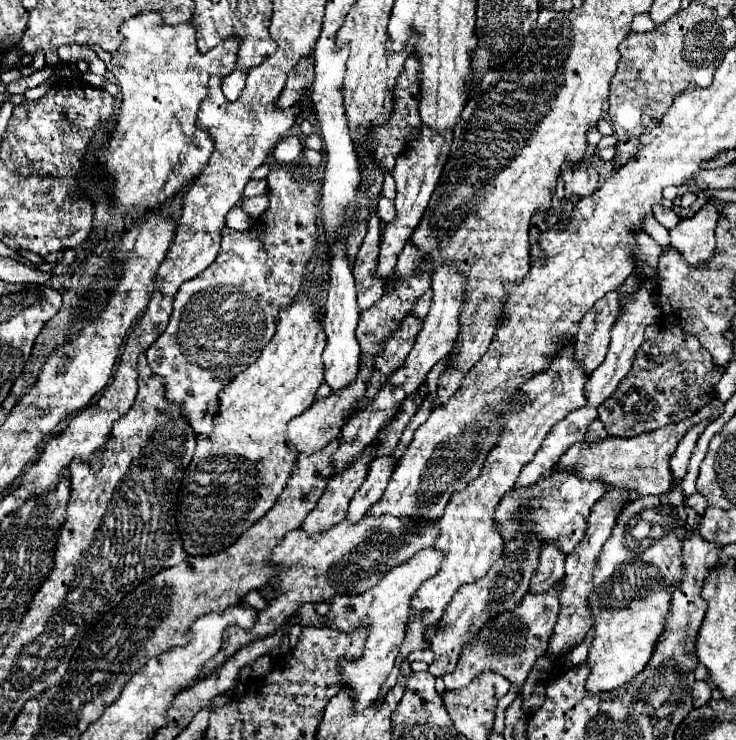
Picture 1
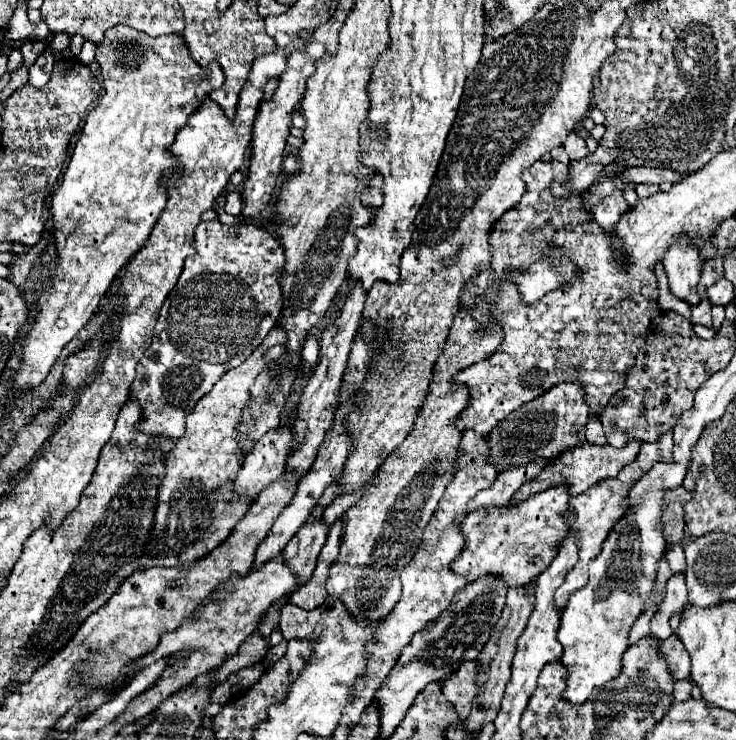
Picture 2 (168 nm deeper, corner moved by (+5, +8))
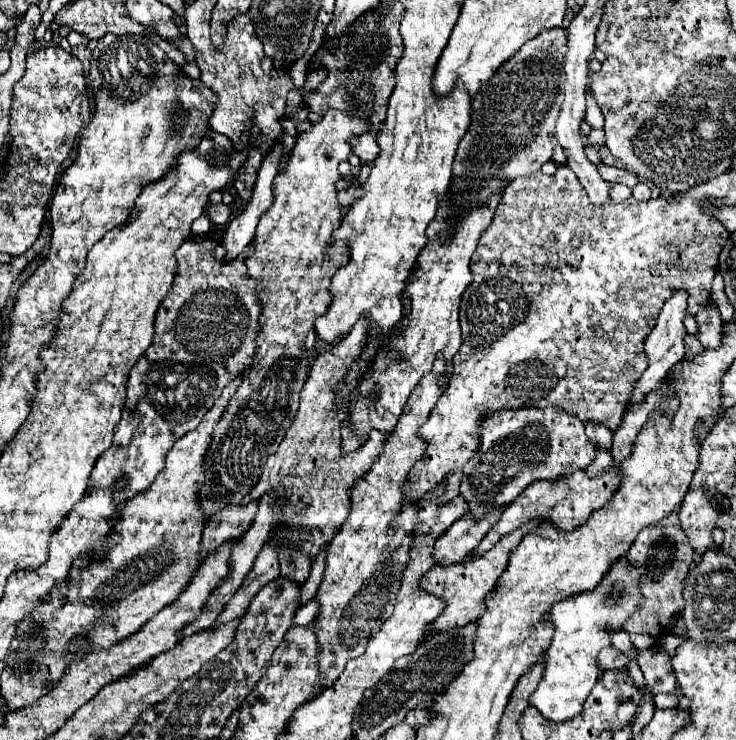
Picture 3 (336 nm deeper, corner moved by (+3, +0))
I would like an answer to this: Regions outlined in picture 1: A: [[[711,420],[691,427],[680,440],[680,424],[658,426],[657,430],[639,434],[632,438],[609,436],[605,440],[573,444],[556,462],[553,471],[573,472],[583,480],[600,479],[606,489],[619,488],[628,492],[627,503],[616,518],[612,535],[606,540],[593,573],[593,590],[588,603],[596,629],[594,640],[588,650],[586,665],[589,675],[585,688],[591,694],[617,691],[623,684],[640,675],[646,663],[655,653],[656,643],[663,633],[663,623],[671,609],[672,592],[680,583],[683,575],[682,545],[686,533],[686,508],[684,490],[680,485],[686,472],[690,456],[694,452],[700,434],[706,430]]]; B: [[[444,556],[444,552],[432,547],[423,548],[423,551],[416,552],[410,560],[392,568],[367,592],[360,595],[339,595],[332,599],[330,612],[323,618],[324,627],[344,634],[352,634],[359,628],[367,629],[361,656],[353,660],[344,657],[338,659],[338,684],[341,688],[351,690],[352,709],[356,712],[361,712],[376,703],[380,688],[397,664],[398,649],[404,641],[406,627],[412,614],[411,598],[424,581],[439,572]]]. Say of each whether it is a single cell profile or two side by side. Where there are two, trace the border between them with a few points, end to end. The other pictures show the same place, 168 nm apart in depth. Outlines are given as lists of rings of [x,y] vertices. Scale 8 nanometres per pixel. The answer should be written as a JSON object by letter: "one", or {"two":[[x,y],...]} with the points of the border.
{"A":{"two":[[680,440],[669,458],[673,482],[670,489],[662,494],[643,495],[627,503]]},"B":"one"}

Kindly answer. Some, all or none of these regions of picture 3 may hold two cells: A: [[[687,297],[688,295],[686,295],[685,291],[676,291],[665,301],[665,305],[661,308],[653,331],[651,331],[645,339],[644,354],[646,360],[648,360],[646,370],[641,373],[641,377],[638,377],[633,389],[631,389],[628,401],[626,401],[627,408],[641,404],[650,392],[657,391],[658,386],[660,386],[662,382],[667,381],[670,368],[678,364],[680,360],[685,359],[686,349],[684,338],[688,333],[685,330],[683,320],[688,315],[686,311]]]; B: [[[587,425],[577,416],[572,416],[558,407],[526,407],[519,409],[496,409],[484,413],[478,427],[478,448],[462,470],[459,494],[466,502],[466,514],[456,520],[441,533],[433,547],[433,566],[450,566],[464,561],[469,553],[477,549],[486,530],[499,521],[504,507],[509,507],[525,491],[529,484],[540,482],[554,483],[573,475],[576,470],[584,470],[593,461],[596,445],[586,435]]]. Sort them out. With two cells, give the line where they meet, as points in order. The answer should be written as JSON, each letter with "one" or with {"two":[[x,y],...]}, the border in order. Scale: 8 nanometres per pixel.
{"A":"one","B":{"two":[[503,508],[491,509],[478,522],[468,516],[464,517]]}}

